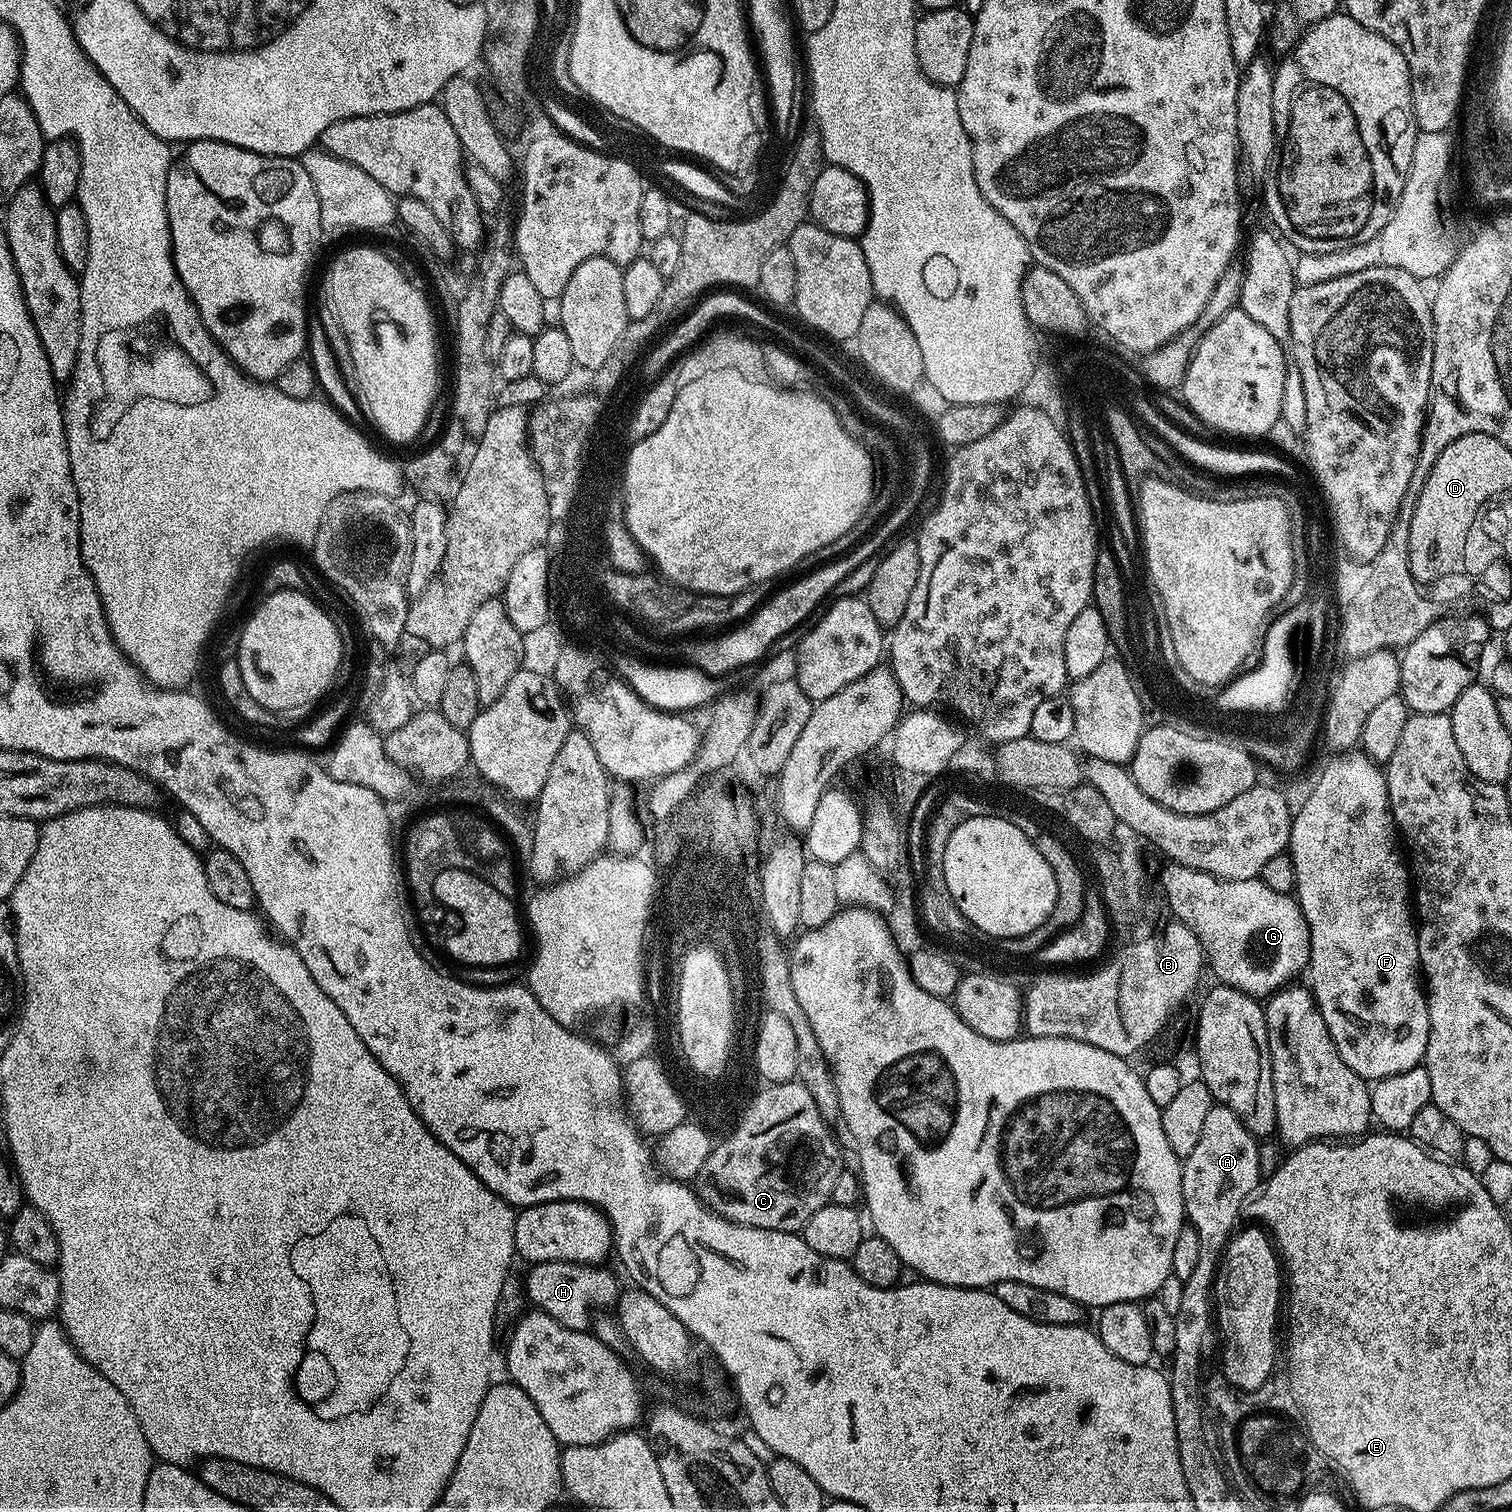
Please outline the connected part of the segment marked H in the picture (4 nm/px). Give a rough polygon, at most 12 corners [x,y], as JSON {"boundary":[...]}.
{"boundary":[[532,1264],[526,1300],[571,1332],[621,1291],[604,1266]]}

